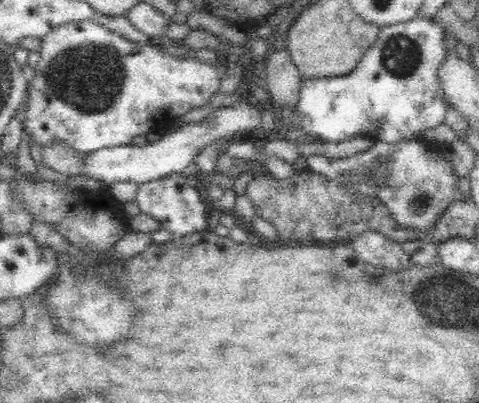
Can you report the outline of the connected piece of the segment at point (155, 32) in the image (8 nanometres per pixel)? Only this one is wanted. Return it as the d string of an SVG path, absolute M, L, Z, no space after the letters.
M138 2L136 8L128 12L128 20L150 38L166 38L172 26L172 18L166 18L166 14L146 2Z

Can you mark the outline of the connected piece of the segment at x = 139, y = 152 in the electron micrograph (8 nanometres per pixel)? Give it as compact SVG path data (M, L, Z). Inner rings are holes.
M234 106L224 108L216 122L210 124L182 124L172 130L168 130L162 136L150 138L144 146L132 146L122 144L120 148L102 148L96 152L90 152L88 156L82 156L82 172L86 178L92 178L96 182L114 184L114 182L138 182L144 184L148 180L160 180L162 176L182 174L186 168L194 166L196 158L200 156L202 148L210 144L212 140L218 140L220 136L226 136L230 142L230 136L234 132L244 132L244 136L250 136L252 130L262 126L262 112L258 106Z

